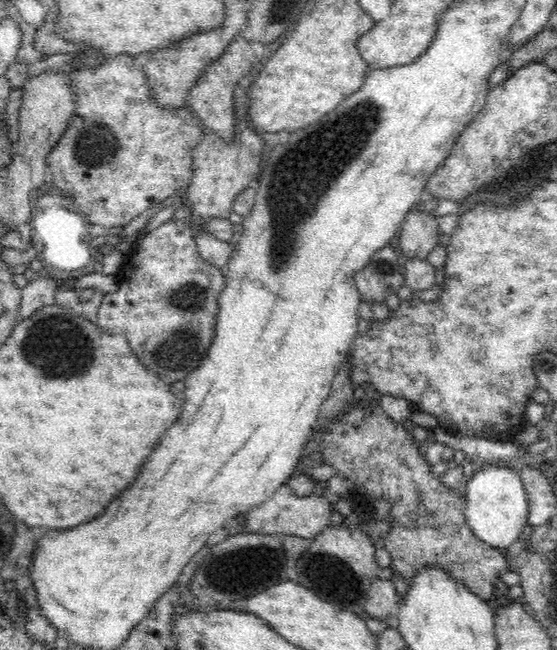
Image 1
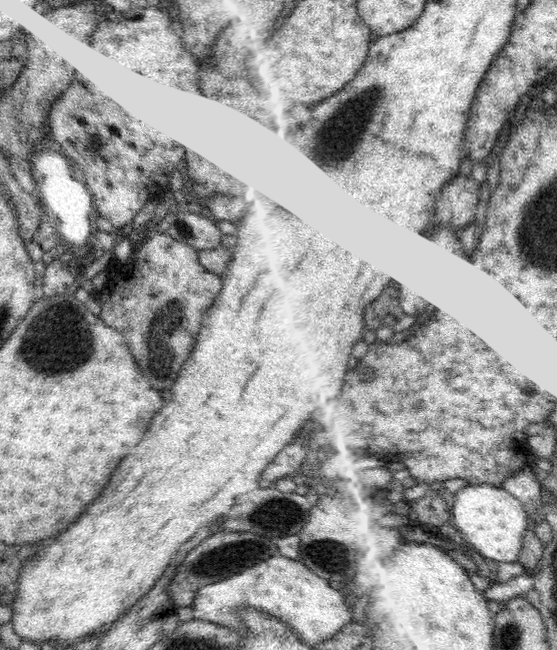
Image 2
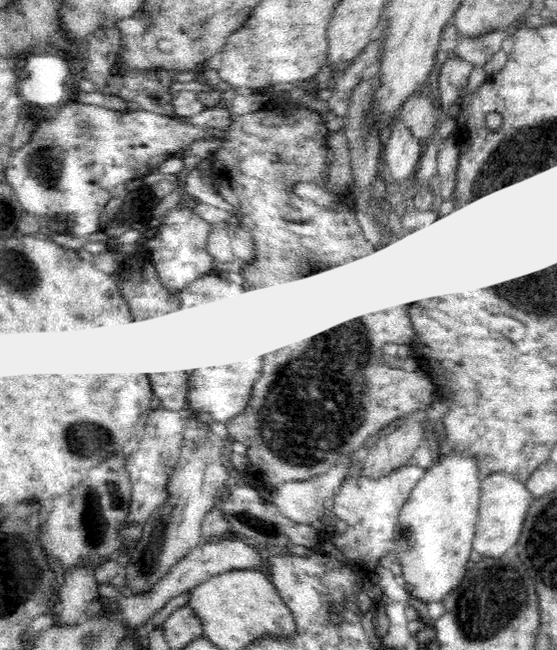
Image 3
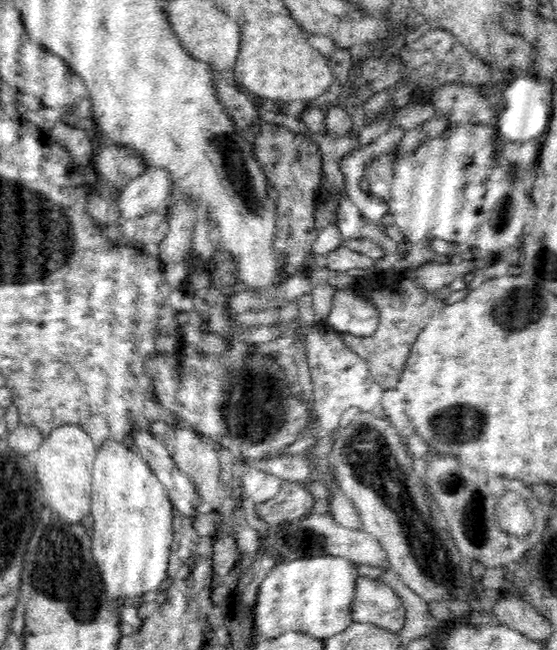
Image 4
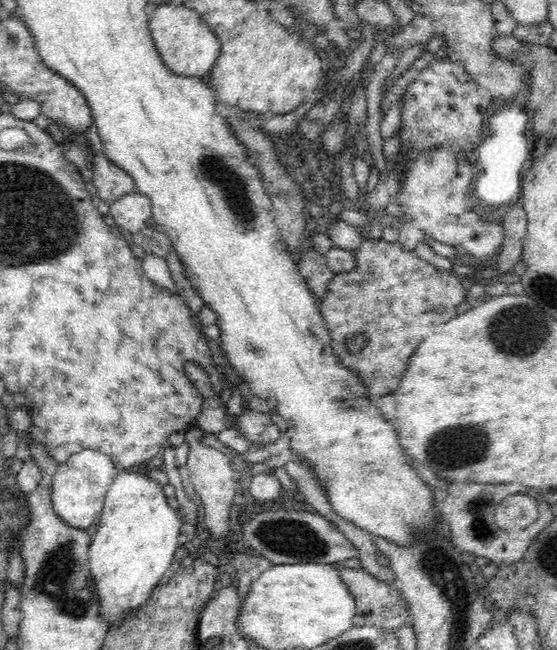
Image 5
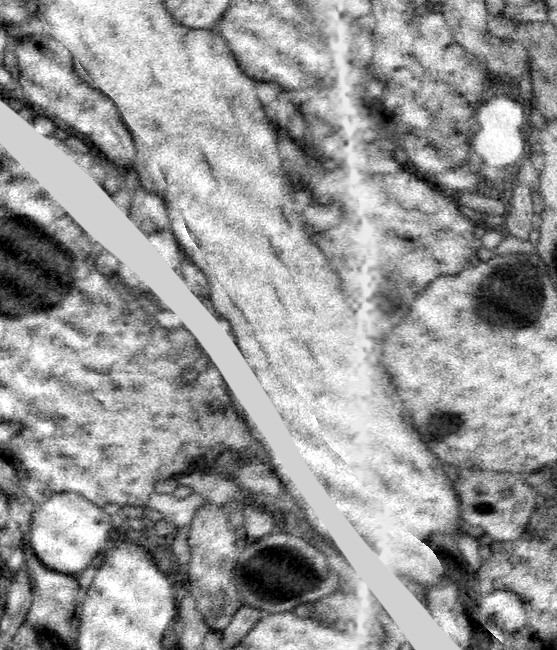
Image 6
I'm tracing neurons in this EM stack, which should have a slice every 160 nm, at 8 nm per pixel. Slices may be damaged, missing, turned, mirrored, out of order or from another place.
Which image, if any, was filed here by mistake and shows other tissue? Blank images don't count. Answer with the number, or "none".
none

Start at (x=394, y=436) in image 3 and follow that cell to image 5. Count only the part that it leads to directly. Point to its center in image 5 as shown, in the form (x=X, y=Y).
(x=211, y=471)

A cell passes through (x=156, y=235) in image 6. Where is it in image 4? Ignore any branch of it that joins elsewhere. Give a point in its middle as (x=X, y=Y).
(x=150, y=188)

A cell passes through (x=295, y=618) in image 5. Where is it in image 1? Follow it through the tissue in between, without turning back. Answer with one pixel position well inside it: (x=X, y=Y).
(x=342, y=640)

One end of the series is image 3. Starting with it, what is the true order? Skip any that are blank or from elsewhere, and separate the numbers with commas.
3, 4, 5, 6, 2, 1

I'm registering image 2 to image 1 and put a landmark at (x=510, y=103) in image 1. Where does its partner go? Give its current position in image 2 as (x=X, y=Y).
(x=522, y=53)

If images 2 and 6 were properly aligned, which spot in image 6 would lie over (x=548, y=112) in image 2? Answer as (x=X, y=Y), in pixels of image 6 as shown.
(x=28, y=184)

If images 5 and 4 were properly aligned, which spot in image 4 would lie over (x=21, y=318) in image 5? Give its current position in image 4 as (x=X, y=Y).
(x=9, y=322)

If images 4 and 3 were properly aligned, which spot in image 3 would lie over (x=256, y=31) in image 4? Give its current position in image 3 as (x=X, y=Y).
(x=310, y=24)

